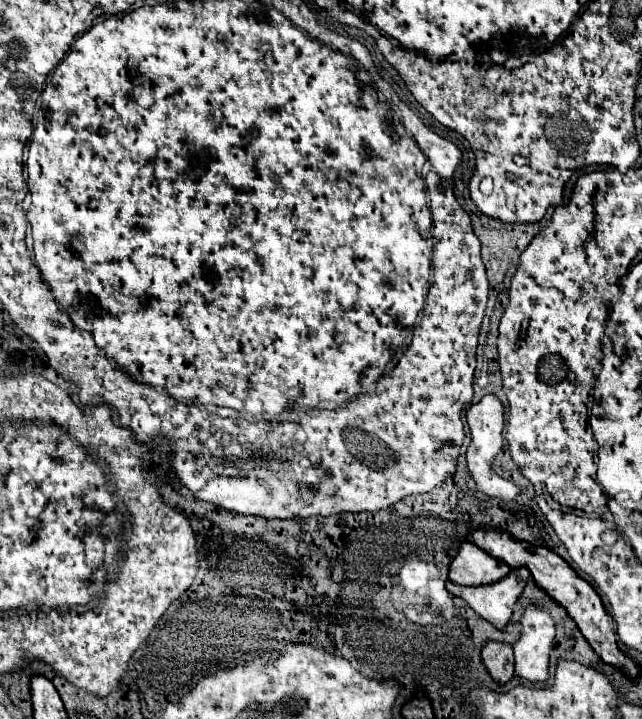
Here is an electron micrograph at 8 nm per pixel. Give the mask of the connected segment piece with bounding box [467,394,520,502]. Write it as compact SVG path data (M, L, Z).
M487 394L477 404L473 404L467 410L467 424L469 424L469 430L471 430L471 444L467 448L467 466L469 466L469 472L471 472L477 488L485 496L495 496L495 498L500 498L507 502L515 500L519 496L520 488L513 482L497 476L491 470L491 460L505 446L505 442L503 442L503 404L499 402L499 398L495 394Z

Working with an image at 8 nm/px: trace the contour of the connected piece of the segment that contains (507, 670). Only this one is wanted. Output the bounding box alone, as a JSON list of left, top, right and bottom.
[481,640,513,684]

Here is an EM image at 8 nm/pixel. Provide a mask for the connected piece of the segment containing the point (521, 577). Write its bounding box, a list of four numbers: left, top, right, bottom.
[447,568,531,628]

